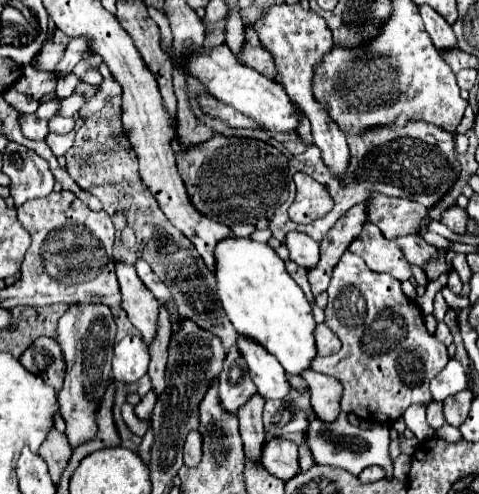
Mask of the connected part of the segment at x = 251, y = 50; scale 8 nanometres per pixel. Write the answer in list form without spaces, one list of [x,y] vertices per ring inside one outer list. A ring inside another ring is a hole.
[[[251,25],[245,27],[245,45],[243,45],[243,51],[241,55],[237,57],[241,63],[257,69],[259,73],[263,73],[265,77],[273,79],[277,77],[277,71],[275,71],[275,65],[273,65],[273,59],[271,55],[261,47],[259,43],[259,37],[255,37],[257,33],[251,29]]]

